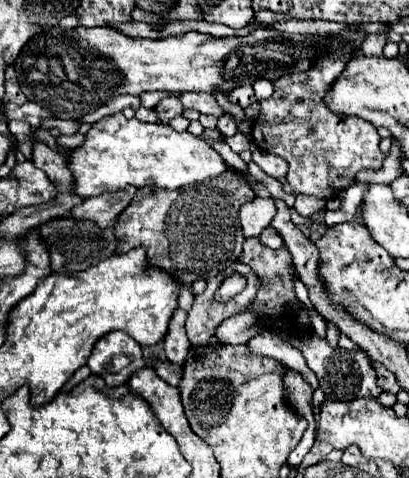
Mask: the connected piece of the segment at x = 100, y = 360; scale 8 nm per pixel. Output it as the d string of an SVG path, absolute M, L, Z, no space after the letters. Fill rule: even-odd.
M115 330L95 342L87 366L113 388L125 384L133 372L145 366L145 360L141 346L129 334Z

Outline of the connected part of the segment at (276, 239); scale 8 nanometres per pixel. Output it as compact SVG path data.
M271 226L265 228L259 238L261 238L263 244L267 244L269 248L281 248L281 246L283 246L283 238L281 238L279 232L277 232L275 228L271 228Z

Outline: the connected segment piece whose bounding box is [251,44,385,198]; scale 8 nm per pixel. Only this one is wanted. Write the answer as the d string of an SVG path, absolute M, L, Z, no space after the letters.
M343 44L337 54L315 58L311 70L277 78L273 82L273 96L259 102L261 114L255 118L251 136L261 150L277 154L289 164L287 184L295 194L313 194L319 198L337 196L353 184L359 170L377 170L383 164L385 156L379 150L381 136L377 134L377 128L361 118L339 116L325 104L331 84L341 76L351 58L353 46Z

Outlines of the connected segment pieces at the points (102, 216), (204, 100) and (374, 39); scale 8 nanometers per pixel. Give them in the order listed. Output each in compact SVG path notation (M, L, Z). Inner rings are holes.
M125 188L123 192L105 192L101 196L93 196L83 200L79 208L73 208L71 214L79 218L89 218L99 224L99 228L109 228L117 222L119 214L129 206L137 188Z
M185 92L179 100L185 108L195 108L201 114L211 114L215 118L223 116L223 108L215 102L215 98L209 92Z
M387 32L383 34L369 34L363 44L361 44L361 52L367 56L379 56L383 54L383 46L387 44Z

